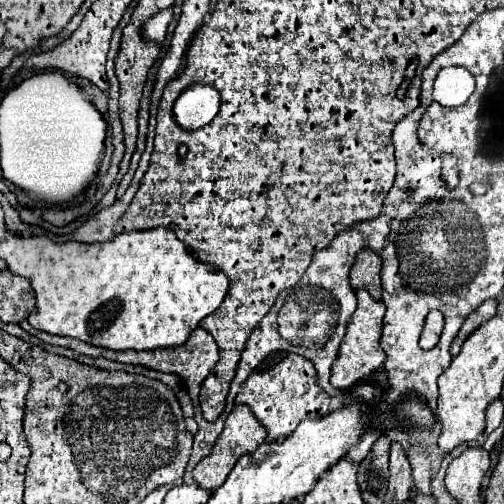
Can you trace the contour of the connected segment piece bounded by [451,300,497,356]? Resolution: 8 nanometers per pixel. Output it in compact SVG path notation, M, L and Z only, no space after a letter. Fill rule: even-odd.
M487 300L487 302L483 302L481 306L477 306L477 308L467 316L467 320L463 322L459 334L455 336L455 340L453 340L453 344L451 344L451 354L453 354L453 356L459 354L461 344L465 342L465 338L467 338L473 330L477 330L483 322L487 322L487 320L495 314L495 310L497 310L497 302L495 302L495 300Z

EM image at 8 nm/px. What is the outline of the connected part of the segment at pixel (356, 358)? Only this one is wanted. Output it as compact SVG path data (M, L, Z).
M357 290L357 310L351 316L351 322L347 326L347 334L345 340L341 344L339 356L333 362L333 372L331 372L331 386L339 388L339 390L349 390L353 388L359 380L363 380L365 376L373 374L379 366L383 366L385 362L385 352L379 344L381 338L381 324L383 324L383 316L385 316L385 306L383 302L373 300L365 290Z

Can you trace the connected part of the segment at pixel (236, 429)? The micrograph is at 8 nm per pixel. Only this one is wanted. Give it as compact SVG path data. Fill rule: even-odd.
M235 406L233 412L227 416L225 420L225 428L223 432L219 434L219 438L215 440L213 444L213 450L209 456L205 456L195 468L193 468L193 480L199 484L199 488L207 490L207 492L213 492L217 490L225 478L229 476L229 470L235 466L235 462L243 456L243 454L249 454L249 452L255 452L263 442L265 442L265 428L259 424L259 420L251 414L251 410L247 406Z

